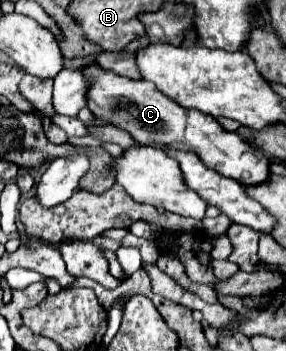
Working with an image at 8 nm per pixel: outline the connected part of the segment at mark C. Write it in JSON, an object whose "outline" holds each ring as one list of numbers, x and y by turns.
{"outline":[[90,65,84,73,90,79,88,109,100,121,128,131,140,145,152,145,160,149,190,149,200,155,204,165,224,177,236,179,242,185,252,187,268,181,270,159,264,153,254,151,252,145,242,141,238,133,224,131,214,117,180,107,148,81,132,81,98,65]]}

